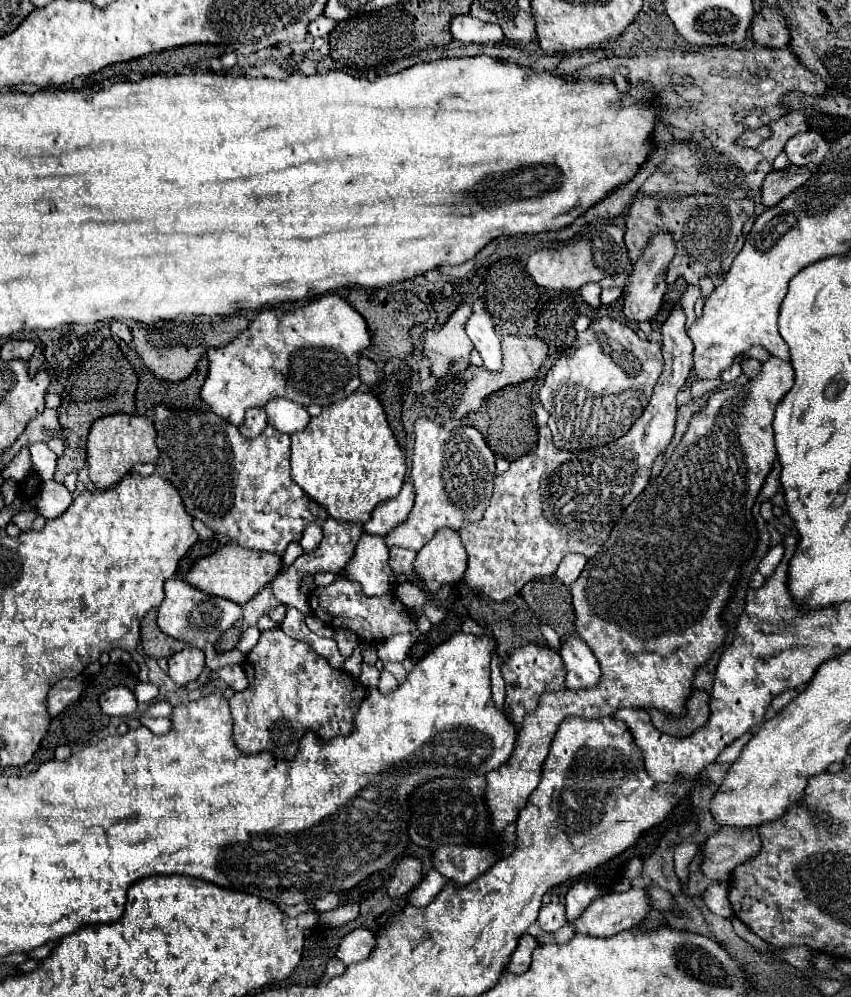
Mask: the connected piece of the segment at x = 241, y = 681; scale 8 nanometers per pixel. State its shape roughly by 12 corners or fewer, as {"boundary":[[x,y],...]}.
{"boundary":[[226,666],[218,672],[234,692],[248,686],[240,666]]}

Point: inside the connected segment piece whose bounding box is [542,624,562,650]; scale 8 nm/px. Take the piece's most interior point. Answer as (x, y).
(552, 638)

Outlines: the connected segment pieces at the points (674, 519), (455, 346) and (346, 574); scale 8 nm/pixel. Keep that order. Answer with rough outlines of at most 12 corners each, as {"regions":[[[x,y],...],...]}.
{"regions":[[[776,356],[708,398],[570,586],[602,666],[486,774],[496,832],[568,716],[682,714],[758,532]],[[460,304],[444,326],[420,338],[430,372],[440,378],[470,364],[464,324],[472,308]],[[362,534],[336,576],[358,580],[366,596],[394,588],[382,536]]]}

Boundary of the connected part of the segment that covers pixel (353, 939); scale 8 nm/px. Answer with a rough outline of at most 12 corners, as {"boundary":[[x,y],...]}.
{"boundary":[[356,928],[340,940],[336,958],[344,966],[372,952],[374,934]]}

